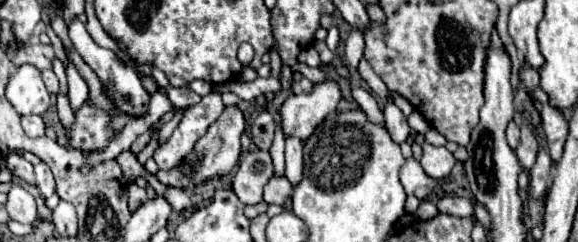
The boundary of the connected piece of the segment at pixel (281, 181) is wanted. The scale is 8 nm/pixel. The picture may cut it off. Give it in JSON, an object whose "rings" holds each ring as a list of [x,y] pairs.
{"rings":[[[272,177],[264,187],[264,201],[282,205],[290,197],[290,193],[292,193],[292,185],[288,183],[286,177]]]}

